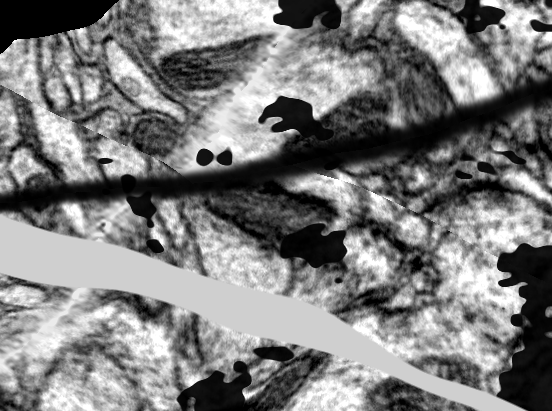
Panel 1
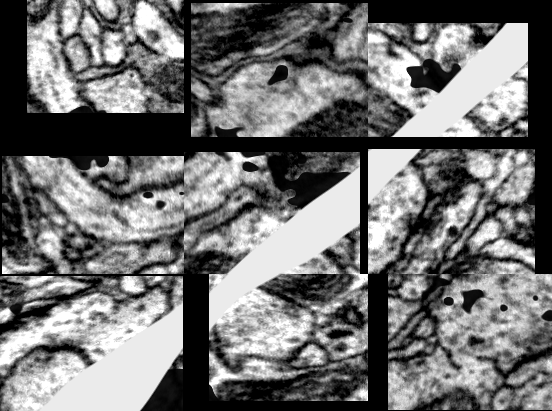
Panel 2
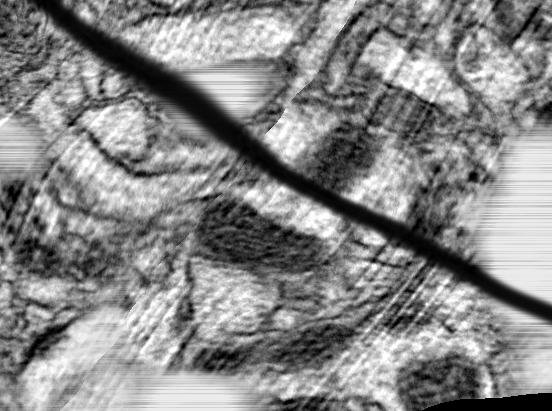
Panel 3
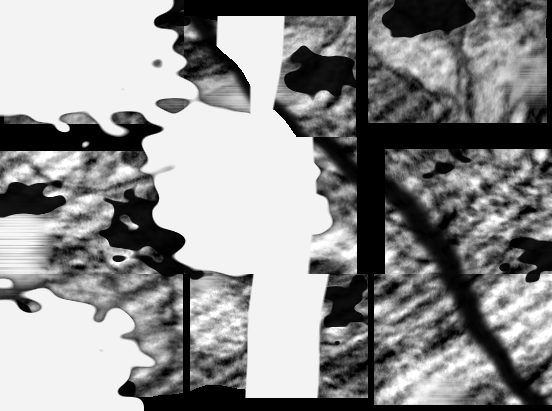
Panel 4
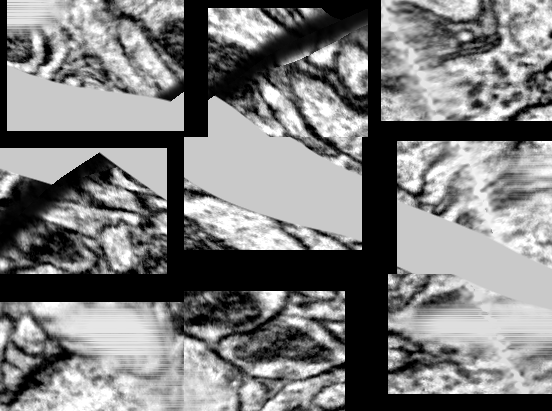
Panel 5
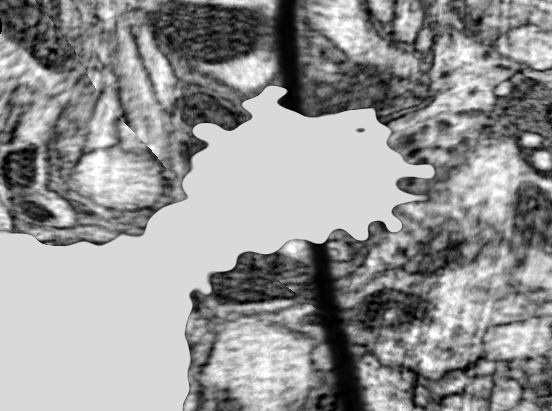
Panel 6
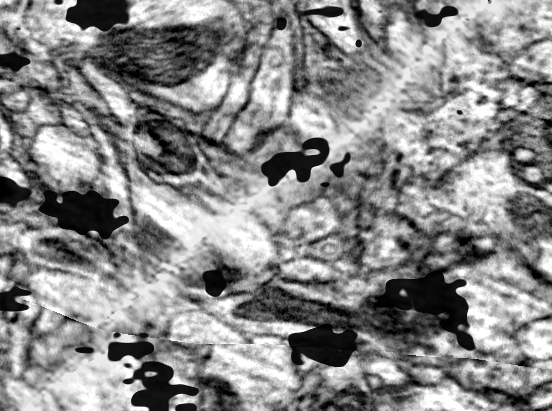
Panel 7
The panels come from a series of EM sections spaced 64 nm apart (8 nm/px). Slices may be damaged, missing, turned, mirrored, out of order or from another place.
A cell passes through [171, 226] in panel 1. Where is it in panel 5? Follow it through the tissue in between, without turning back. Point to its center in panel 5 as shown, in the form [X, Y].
[118, 250]

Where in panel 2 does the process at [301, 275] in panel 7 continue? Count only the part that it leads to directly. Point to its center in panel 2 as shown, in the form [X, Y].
[416, 287]

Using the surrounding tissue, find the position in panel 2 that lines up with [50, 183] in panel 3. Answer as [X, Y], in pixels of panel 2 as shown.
[44, 208]

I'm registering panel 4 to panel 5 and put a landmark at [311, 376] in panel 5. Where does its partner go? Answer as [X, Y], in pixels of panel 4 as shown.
[400, 321]

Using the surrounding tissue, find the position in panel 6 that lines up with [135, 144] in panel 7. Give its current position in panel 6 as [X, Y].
[183, 134]

